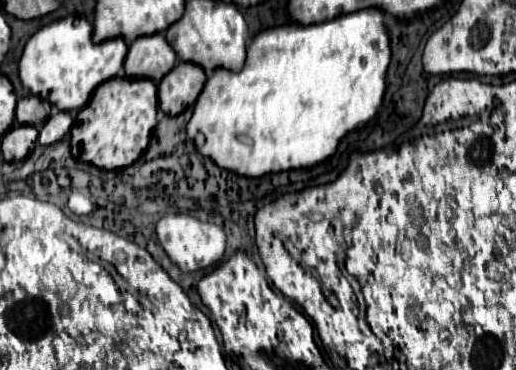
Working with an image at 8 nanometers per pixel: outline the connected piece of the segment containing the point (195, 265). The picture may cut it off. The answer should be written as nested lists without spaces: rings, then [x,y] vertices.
[[[171,213],[159,219],[157,223],[157,239],[169,259],[181,269],[181,271],[201,271],[211,265],[215,265],[226,249],[226,235],[219,225],[213,223],[203,223],[191,215],[181,215],[181,213]]]

